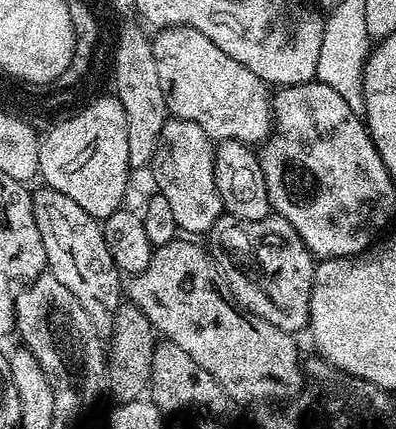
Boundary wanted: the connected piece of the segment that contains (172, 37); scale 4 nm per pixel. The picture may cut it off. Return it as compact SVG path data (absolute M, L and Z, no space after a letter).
M163 27L152 42L160 89L164 89L166 110L173 118L196 121L215 141L235 139L258 145L270 138L274 121L272 91L252 69L232 61L220 45L212 45L204 33L191 27Z

